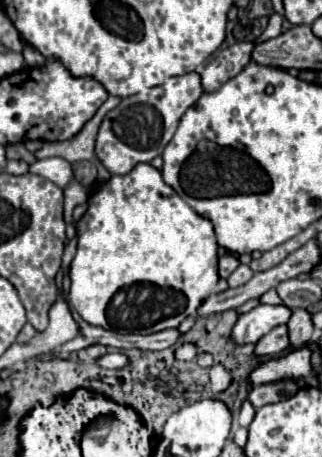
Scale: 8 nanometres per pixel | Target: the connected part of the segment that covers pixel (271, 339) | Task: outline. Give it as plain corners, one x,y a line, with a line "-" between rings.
278,325
276,329
272,329
268,335
264,335
256,343
256,355
274,357
274,355
282,353
288,345
290,345
290,341
288,341
288,327
286,325

